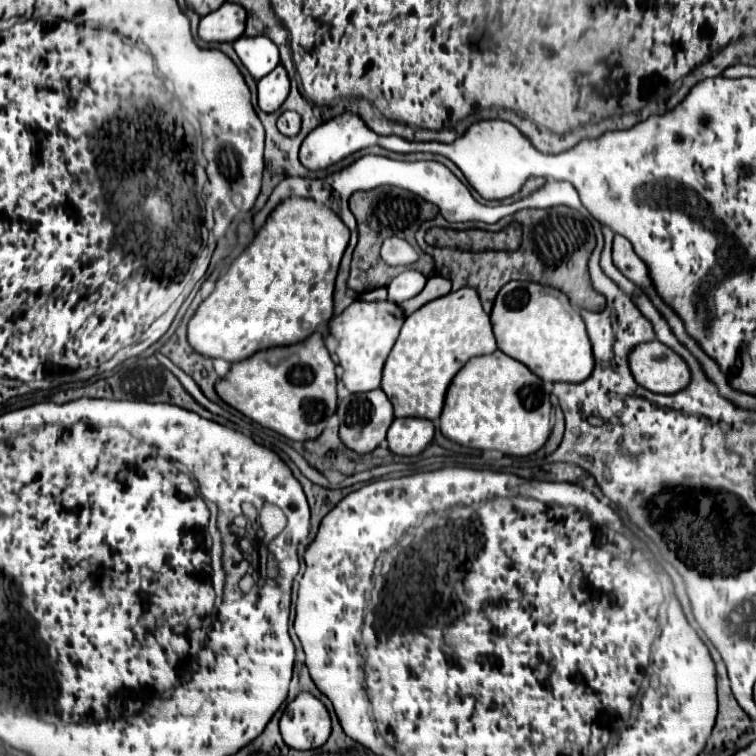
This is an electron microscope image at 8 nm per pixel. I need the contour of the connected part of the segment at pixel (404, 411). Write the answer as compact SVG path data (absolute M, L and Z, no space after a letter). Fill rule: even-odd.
M475 288L449 292L439 300L427 302L405 318L401 334L385 362L381 388L391 400L397 418L427 418L437 420L443 410L445 392L453 376L467 360L483 354L493 354L497 340L491 330L489 314L485 314Z

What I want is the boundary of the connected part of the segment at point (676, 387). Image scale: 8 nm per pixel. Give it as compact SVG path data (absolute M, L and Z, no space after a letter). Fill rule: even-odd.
M657 340L631 352L631 372L643 388L657 394L675 394L691 382L691 368L683 356Z

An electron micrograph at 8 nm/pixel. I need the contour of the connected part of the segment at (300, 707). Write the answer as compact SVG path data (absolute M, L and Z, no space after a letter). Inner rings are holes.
M299 692L297 698L287 704L279 726L281 726L281 736L283 736L285 744L291 748L297 748L297 750L319 748L321 744L325 744L325 740L331 734L331 718L329 718L325 704L309 692Z

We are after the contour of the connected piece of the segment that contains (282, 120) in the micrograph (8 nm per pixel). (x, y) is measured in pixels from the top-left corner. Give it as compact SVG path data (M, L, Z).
M283 112L277 120L277 128L285 136L297 136L299 126L301 126L301 120L299 120L297 112Z

